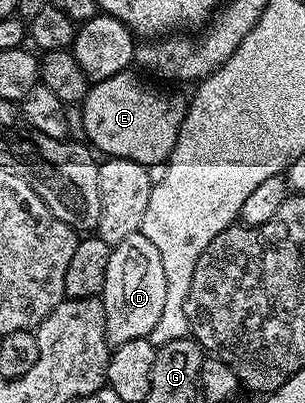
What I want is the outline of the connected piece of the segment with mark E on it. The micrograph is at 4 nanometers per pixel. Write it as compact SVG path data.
M133 73L116 74L90 85L84 102L79 106L85 125L83 134L90 138L92 149L102 150L102 155L135 160L150 168L160 167L168 163L175 148L183 114L180 109L177 111L177 102L171 95L148 86Z

